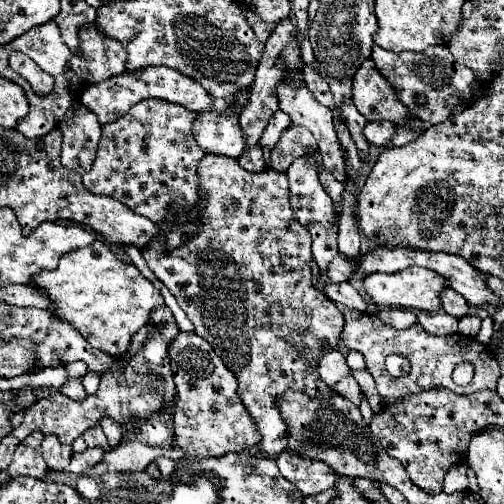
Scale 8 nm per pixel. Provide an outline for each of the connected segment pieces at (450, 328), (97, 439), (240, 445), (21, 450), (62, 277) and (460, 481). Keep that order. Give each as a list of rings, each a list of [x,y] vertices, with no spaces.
[[[418,312],[416,320],[428,334],[434,334],[434,336],[446,336],[446,334],[458,332],[458,320],[444,312],[436,312],[436,314]]]
[[[94,426],[92,430],[86,430],[82,438],[84,438],[84,442],[88,444],[88,448],[102,448],[104,452],[110,450],[110,448],[108,448],[108,442],[106,442],[106,436],[104,436],[104,432],[102,432],[100,426]]]
[[[180,332],[170,346],[170,360],[174,362],[172,372],[174,372],[174,384],[178,388],[178,402],[174,410],[174,434],[176,434],[176,444],[182,450],[186,450],[184,460],[224,456],[226,452],[246,450],[248,446],[256,446],[260,442],[260,432],[238,396],[236,376],[224,366],[224,362],[218,358],[214,348],[204,338],[200,338],[194,332]]]
[[[34,432],[18,444],[14,458],[12,458],[12,464],[8,466],[10,478],[18,478],[18,476],[44,478],[48,474],[48,466],[40,454],[42,438],[44,438],[42,432]]]
[[[98,240],[66,252],[58,268],[40,270],[32,276],[32,284],[50,298],[54,304],[50,312],[58,320],[72,324],[94,348],[110,356],[124,354],[132,336],[148,322],[150,310],[164,304],[160,292],[136,266],[122,262],[106,242]]]
[[[460,462],[458,466],[452,466],[452,470],[448,470],[446,478],[444,478],[444,492],[452,494],[452,492],[464,492],[468,486],[468,478],[466,478],[466,462]]]

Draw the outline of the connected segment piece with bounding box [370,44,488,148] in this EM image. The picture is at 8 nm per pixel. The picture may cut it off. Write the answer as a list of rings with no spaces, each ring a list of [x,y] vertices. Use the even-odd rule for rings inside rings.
[[[374,44],[370,58],[376,62],[376,70],[380,74],[384,74],[384,78],[398,92],[398,98],[400,98],[400,102],[404,102],[408,114],[422,122],[422,130],[420,132],[408,130],[408,126],[400,126],[398,124],[396,132],[394,132],[394,136],[390,140],[392,148],[406,146],[406,144],[414,142],[430,126],[444,122],[450,114],[466,110],[474,102],[484,98],[484,94],[488,90],[488,84],[484,88],[484,84],[472,74],[470,68],[466,68],[466,66],[462,66],[462,64],[458,64],[454,60],[454,56],[450,54],[448,46],[430,46],[424,52],[408,52],[406,50],[402,54],[396,54],[392,50],[386,50],[386,48]],[[416,94],[424,94],[426,96],[426,104],[424,106],[416,104],[416,100],[414,100]]]

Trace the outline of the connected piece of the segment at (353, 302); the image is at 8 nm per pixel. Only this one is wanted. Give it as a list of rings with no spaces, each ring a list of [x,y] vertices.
[[[328,284],[324,286],[324,294],[336,302],[336,304],[344,304],[348,308],[354,308],[354,310],[360,310],[360,312],[370,312],[370,314],[376,314],[376,306],[368,304],[358,292],[356,288],[352,288],[352,284]]]

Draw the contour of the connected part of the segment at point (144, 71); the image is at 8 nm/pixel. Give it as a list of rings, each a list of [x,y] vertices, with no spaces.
[[[148,66],[148,68],[140,68],[136,72],[124,72],[116,78],[110,78],[108,82],[90,86],[88,90],[82,92],[80,102],[84,104],[84,108],[88,108],[90,112],[94,112],[98,116],[100,124],[108,124],[108,122],[114,122],[120,116],[124,116],[134,104],[148,100],[148,98],[158,98],[158,100],[166,100],[172,104],[180,104],[194,112],[212,110],[210,94],[196,80],[192,80],[172,68],[166,68],[166,66]]]

